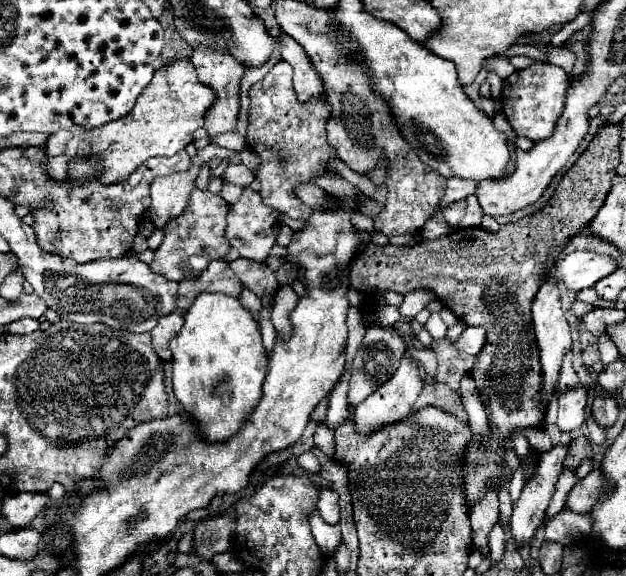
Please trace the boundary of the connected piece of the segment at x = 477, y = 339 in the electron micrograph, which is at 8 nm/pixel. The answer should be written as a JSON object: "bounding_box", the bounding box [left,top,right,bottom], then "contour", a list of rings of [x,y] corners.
{"bounding_box":[455,327,485,355],"contour":[[[467,327],[461,337],[455,341],[455,349],[459,353],[469,353],[469,355],[477,355],[483,347],[485,341],[485,333],[481,331],[481,327]]]}

